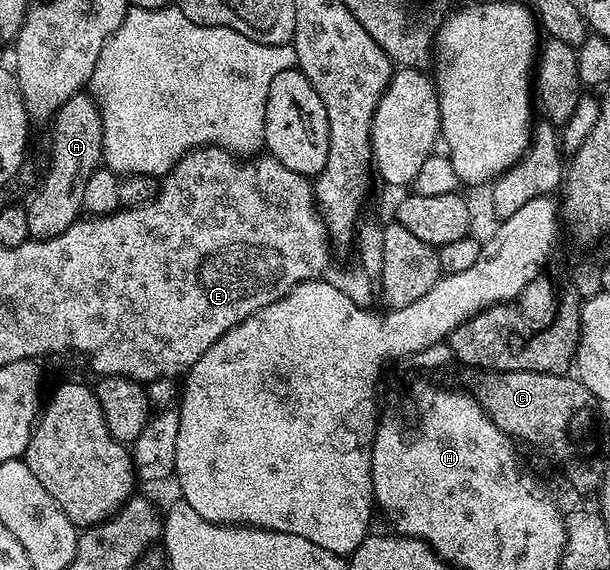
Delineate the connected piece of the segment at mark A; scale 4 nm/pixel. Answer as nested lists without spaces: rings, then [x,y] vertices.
[[[81,90],[68,99],[58,109],[51,124],[50,166],[38,192],[26,206],[27,230],[31,239],[56,237],[79,219],[83,211],[82,197],[86,181],[103,161],[100,107],[87,91]]]

